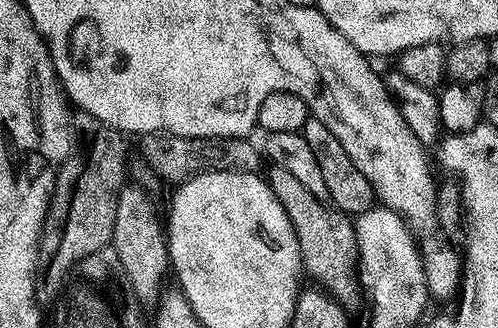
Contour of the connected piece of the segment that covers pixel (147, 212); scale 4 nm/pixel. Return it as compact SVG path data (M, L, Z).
M125 184L118 196L118 208L114 212L114 232L110 243L126 268L128 282L137 296L157 295L165 281L164 273L170 270L168 261L168 239L162 214L156 211L156 202L140 186Z

